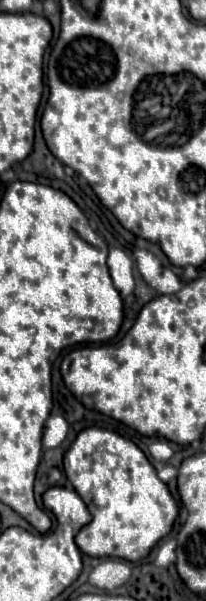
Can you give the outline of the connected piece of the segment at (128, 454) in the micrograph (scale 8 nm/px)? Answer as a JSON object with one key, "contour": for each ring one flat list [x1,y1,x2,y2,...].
{"contour":[[88,427,80,431,64,455,64,471,92,513,92,521,76,535,76,545,82,553,90,557,120,557,126,561,140,561,160,539,172,531,178,517,178,503,170,495,168,487,158,479,156,469,140,451,140,447,122,435,100,427]]}

